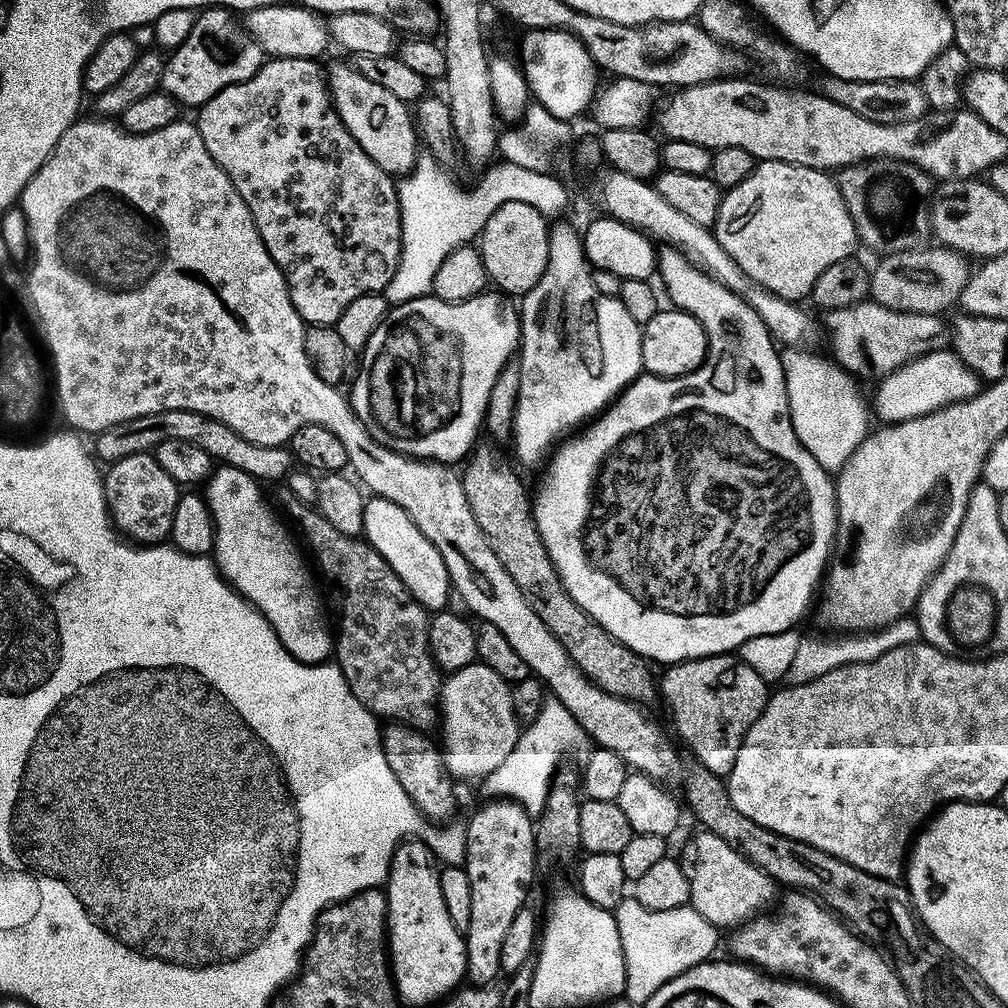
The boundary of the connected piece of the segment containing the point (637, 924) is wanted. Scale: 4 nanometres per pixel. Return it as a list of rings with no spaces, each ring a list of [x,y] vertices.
[[[625,898],[616,905],[614,915],[628,975],[626,996],[633,1005],[643,1006],[663,984],[695,964],[705,963],[715,953],[717,928],[691,906],[655,912],[637,900]]]

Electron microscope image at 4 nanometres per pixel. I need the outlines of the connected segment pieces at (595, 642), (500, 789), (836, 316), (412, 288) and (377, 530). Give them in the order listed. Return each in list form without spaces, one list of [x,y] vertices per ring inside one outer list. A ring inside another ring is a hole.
[[[480,442],[473,447],[463,465],[462,479],[466,502],[470,502],[470,510],[490,550],[498,554],[498,562],[502,562],[506,574],[514,578],[514,586],[522,590],[522,598],[530,602],[530,610],[546,622],[550,634],[562,642],[566,654],[570,654],[578,670],[582,670],[594,686],[606,694],[614,694],[641,706],[647,705],[647,700],[657,699],[658,684],[654,676],[652,680],[652,672],[647,668],[649,665],[625,644],[618,642],[618,638],[610,635],[597,620],[590,618],[574,598],[570,598],[532,516],[530,492],[524,489],[523,482],[510,465],[500,464],[499,458],[492,453],[493,445],[488,444]]]
[[[555,698],[545,699],[538,718],[534,718],[521,731],[514,750],[490,775],[483,777],[485,797],[507,798],[515,800],[529,810],[536,810],[543,805],[552,785],[554,773],[557,771],[560,758],[567,748],[580,748],[586,744],[586,733],[580,723],[566,710],[566,706]]]
[[[871,298],[858,301],[854,306],[830,308],[823,313],[824,328],[832,343],[831,359],[848,376],[879,382],[892,371],[906,366],[927,352],[943,349],[950,340],[950,328],[939,315],[914,314],[890,310]]]
[[[421,155],[416,161],[416,167],[399,181],[402,222],[400,261],[394,278],[382,293],[389,305],[429,295],[434,274],[438,274],[438,266],[442,266],[448,253],[461,243],[460,188],[448,177],[444,168],[447,167],[435,156]]]
[[[372,496],[364,505],[363,539],[372,545],[382,558],[386,558],[388,565],[402,578],[406,590],[410,590],[412,597],[424,608],[429,610],[444,610],[449,607],[450,581],[446,562],[442,562],[442,554],[438,554],[436,547],[429,542],[426,534],[414,526],[408,512],[402,506],[394,506],[381,496]]]

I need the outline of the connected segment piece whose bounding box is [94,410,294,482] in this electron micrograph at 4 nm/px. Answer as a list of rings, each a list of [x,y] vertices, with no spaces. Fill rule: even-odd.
[[[158,410],[158,414],[142,414],[142,418],[130,418],[130,422],[118,422],[118,426],[95,433],[94,440],[95,455],[105,462],[121,460],[130,454],[155,453],[156,447],[162,442],[191,442],[193,446],[206,450],[206,454],[210,454],[221,465],[242,470],[257,482],[283,481],[294,464],[294,457],[287,447],[251,444],[242,438],[242,434],[230,430],[230,426],[194,410]]]

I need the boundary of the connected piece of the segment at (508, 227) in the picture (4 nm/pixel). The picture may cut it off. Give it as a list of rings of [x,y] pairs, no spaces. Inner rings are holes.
[[[505,202],[489,217],[478,247],[488,277],[499,291],[523,296],[541,280],[549,257],[549,227],[547,217],[525,202]]]

